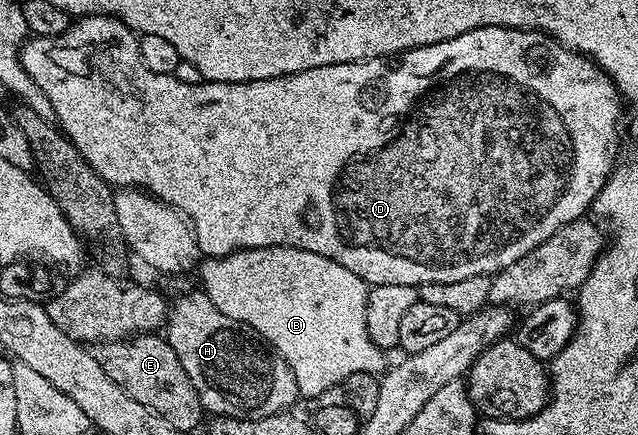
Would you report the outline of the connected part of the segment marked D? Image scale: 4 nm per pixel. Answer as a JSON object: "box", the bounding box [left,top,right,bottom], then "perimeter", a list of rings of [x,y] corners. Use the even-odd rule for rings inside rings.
{"box":[20,16,622,286],"perimeter":[[[82,16],[61,36],[32,36],[25,40],[20,48],[20,61],[26,74],[30,74],[32,84],[40,87],[41,94],[48,99],[51,115],[58,121],[64,135],[80,151],[82,158],[94,166],[96,173],[117,189],[138,188],[148,192],[187,217],[205,257],[229,256],[231,252],[241,252],[244,248],[270,246],[314,250],[314,254],[322,254],[322,258],[330,258],[338,262],[338,266],[354,270],[354,274],[369,286],[458,282],[458,278],[501,272],[522,258],[522,254],[546,242],[554,230],[581,219],[591,209],[618,160],[612,147],[620,136],[622,97],[615,82],[587,56],[565,48],[534,28],[486,26],[466,30],[466,34],[458,34],[458,38],[446,38],[430,46],[397,52],[394,56],[318,66],[298,74],[237,84],[217,80],[187,84],[178,82],[174,75],[154,74],[154,70],[142,62],[137,33],[116,17]],[[576,152],[580,152],[580,176],[584,179],[584,188],[564,188],[572,176],[572,159]]]}

